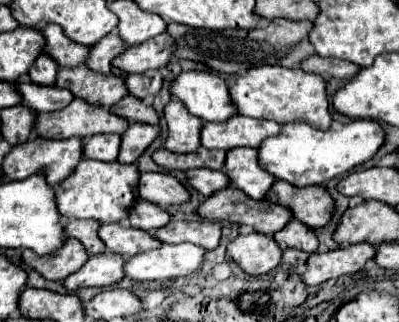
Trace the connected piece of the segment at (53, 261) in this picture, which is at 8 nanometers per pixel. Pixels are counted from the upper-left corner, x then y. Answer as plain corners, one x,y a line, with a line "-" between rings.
70,237
66,239
66,247
62,247
62,251
54,251
54,255
36,255
34,251
22,251
22,259
40,271
46,279
64,281
86,263
88,255
82,243

